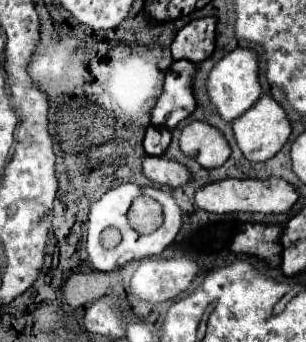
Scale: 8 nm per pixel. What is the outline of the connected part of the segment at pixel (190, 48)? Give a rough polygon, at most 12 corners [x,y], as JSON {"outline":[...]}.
{"outline":[[216,18],[186,24],[172,42],[174,60],[194,64],[214,52]]}

